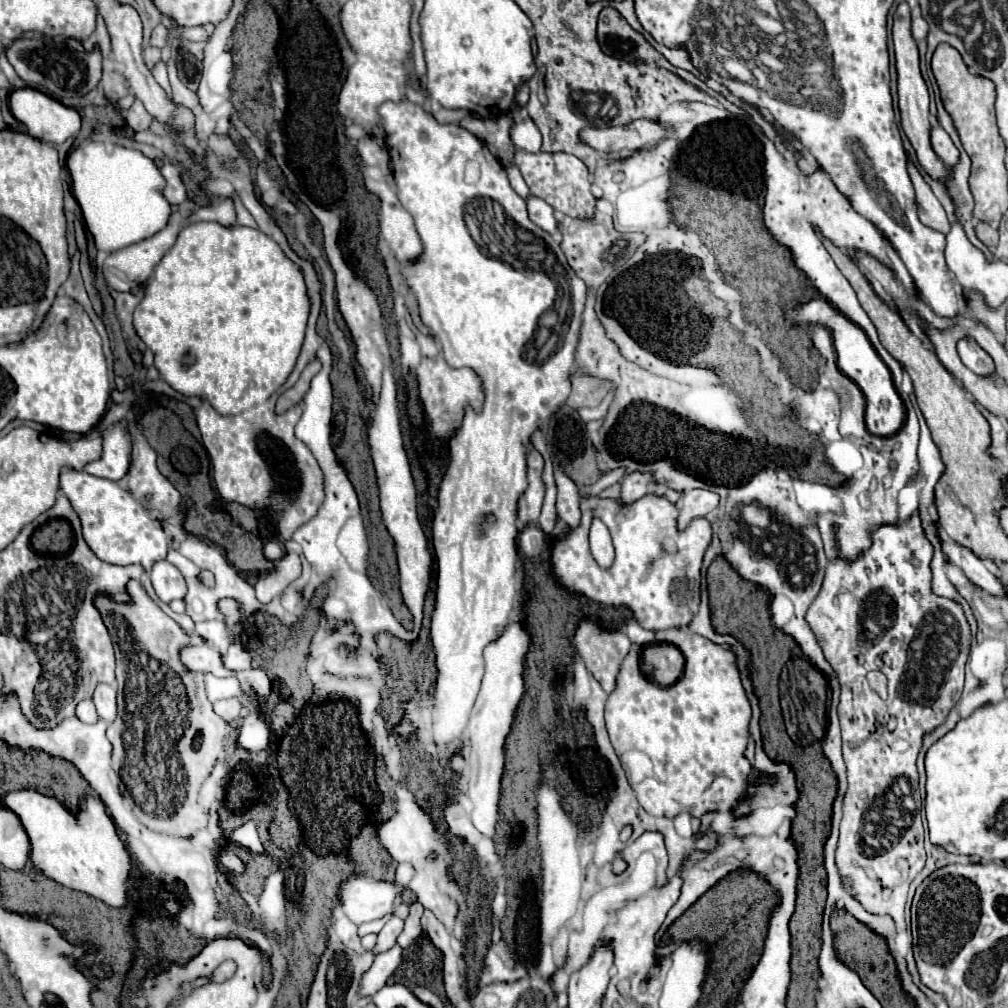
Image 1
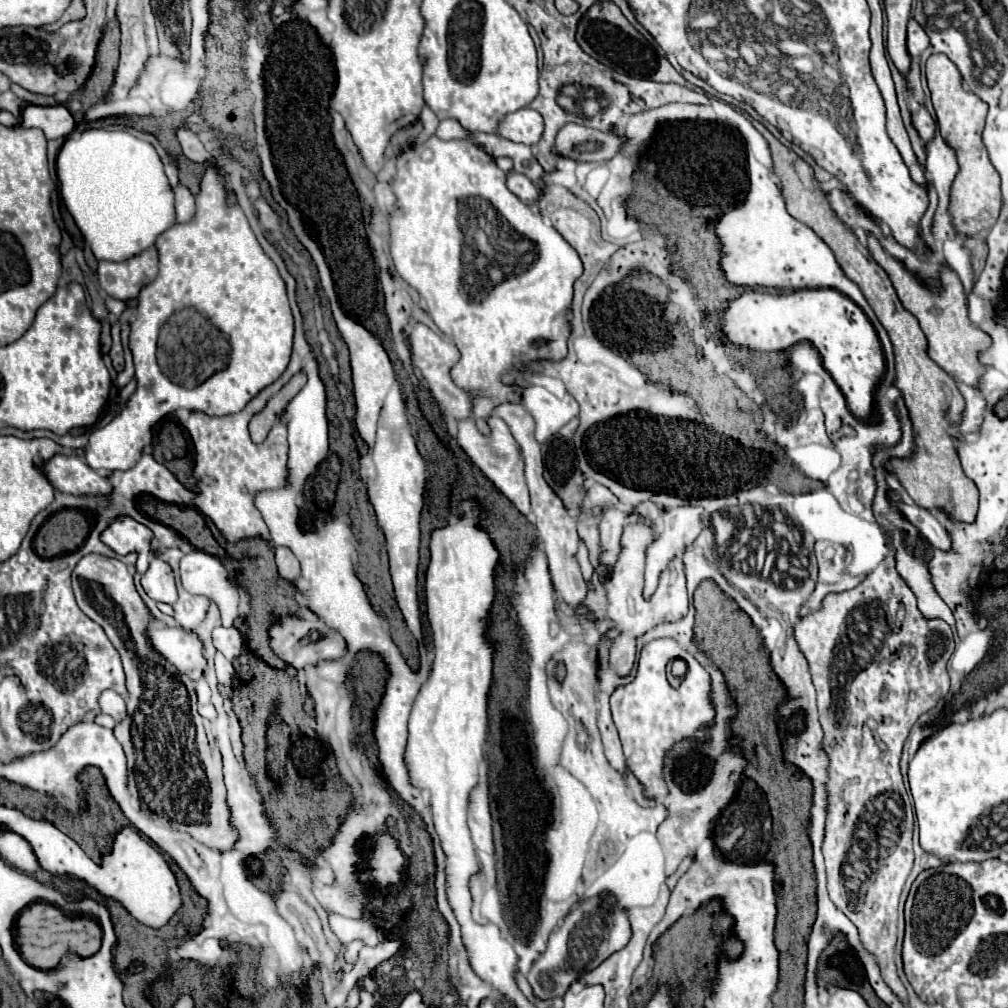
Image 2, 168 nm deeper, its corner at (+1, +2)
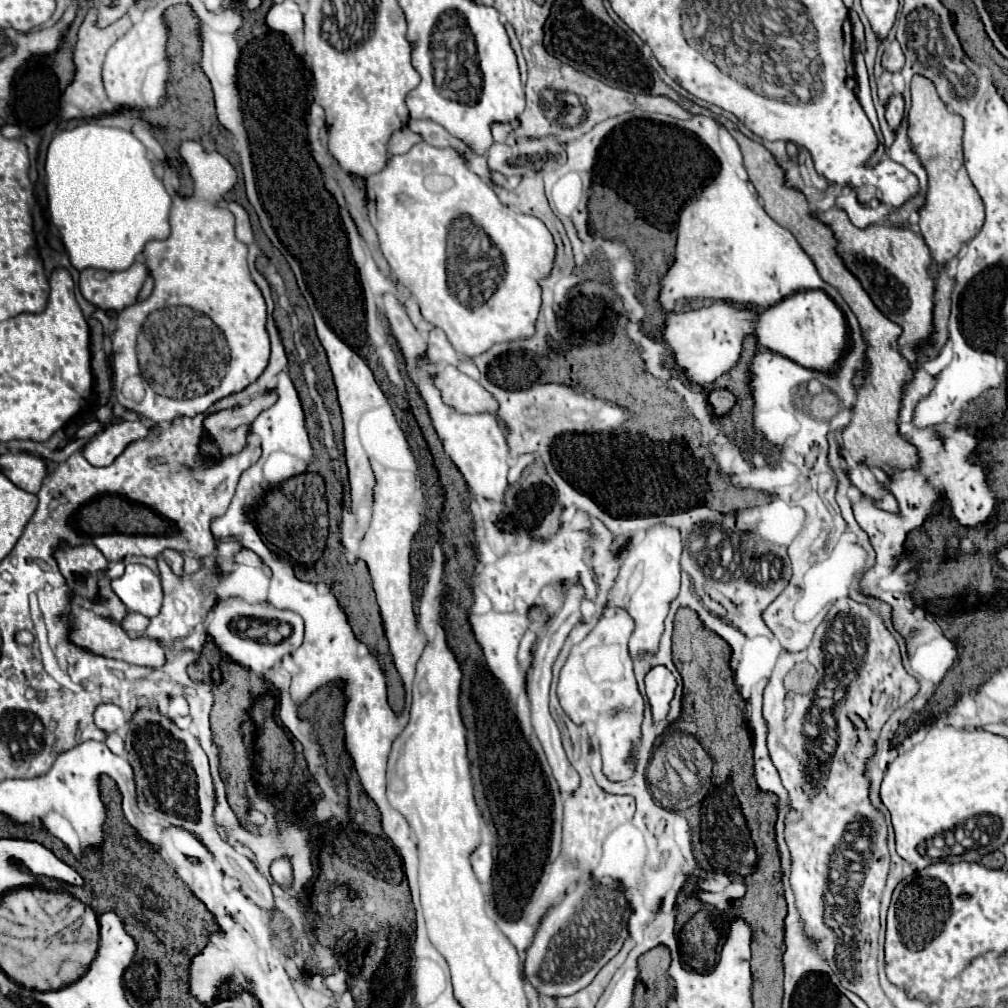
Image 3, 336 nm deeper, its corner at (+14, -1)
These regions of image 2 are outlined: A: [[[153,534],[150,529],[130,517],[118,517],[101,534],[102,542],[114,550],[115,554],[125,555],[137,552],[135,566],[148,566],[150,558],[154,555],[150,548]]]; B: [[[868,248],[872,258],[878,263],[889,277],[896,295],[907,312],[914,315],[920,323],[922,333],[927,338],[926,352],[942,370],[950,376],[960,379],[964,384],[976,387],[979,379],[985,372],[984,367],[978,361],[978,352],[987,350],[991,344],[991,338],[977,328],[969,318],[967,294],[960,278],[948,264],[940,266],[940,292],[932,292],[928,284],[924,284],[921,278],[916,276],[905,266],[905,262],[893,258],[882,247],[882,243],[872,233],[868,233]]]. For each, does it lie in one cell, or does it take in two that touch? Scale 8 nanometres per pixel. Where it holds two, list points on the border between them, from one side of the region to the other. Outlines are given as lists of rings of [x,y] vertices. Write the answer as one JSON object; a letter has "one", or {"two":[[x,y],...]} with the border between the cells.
{"A":"one","B":"one"}

